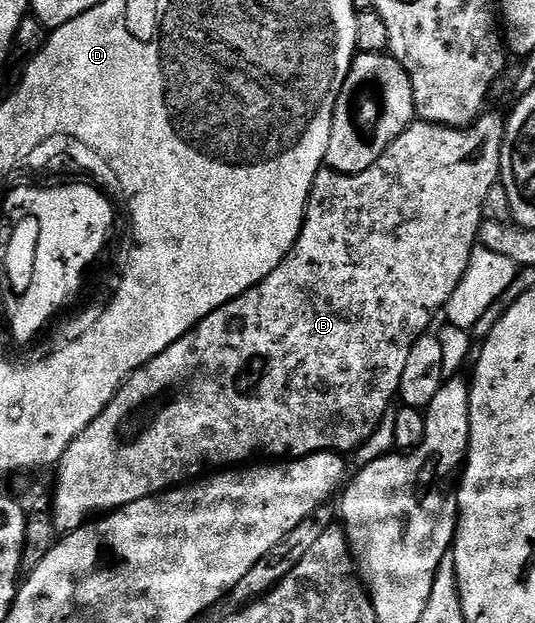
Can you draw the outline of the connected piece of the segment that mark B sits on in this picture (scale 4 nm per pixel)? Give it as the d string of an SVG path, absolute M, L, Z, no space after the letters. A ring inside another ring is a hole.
M482 112L472 125L463 129L450 129L422 121L414 123L387 147L385 154L370 169L362 173L348 175L322 167L309 192L309 205L305 208L301 234L279 267L275 267L275 271L271 271L271 275L264 277L258 285L207 315L190 333L171 343L167 351L155 355L155 359L151 359L142 369L134 371L115 399L111 399L107 408L73 440L71 447L67 447L63 459L55 466L57 489L55 485L52 490L53 525L58 534L74 533L98 515L122 509L144 497L156 497L170 487L200 478L206 471L248 462L253 459L248 457L256 453L262 453L265 459L296 459L330 451L345 455L348 449L353 451L362 445L375 431L381 418L390 412L389 404L401 392L403 367L407 367L411 347L430 332L429 324L437 315L439 317L452 293L459 287L473 248L478 244L477 232L483 226L483 199L487 199L487 191L498 184L501 175L501 148L505 134L506 118L489 112Z

